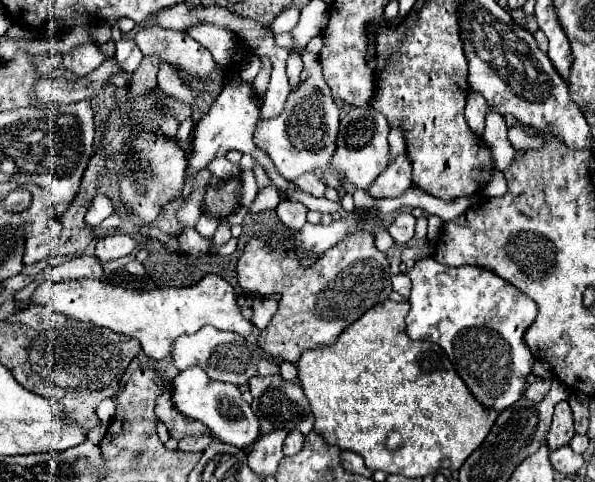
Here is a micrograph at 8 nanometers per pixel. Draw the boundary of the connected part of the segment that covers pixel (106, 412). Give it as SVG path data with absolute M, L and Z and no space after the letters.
M113 398L103 400L103 402L97 406L95 412L97 412L99 424L109 424L109 422L113 420L113 416L115 416L115 402L113 402Z

